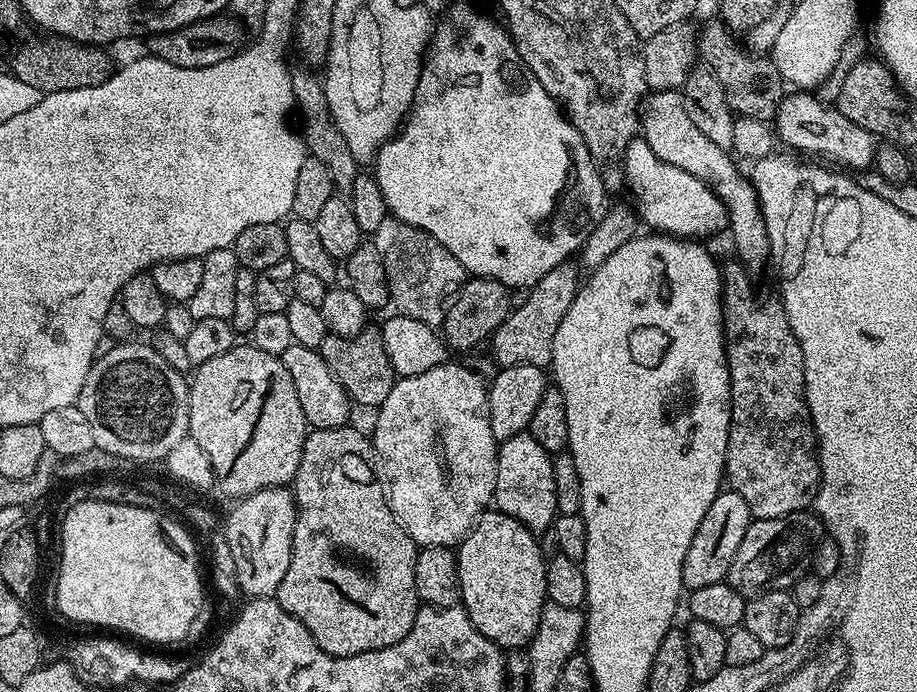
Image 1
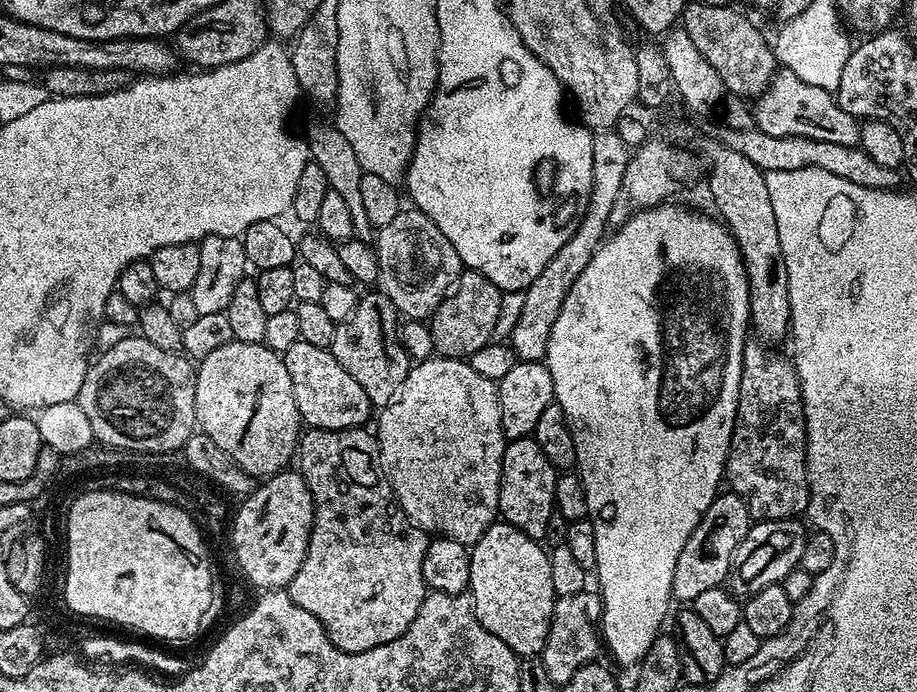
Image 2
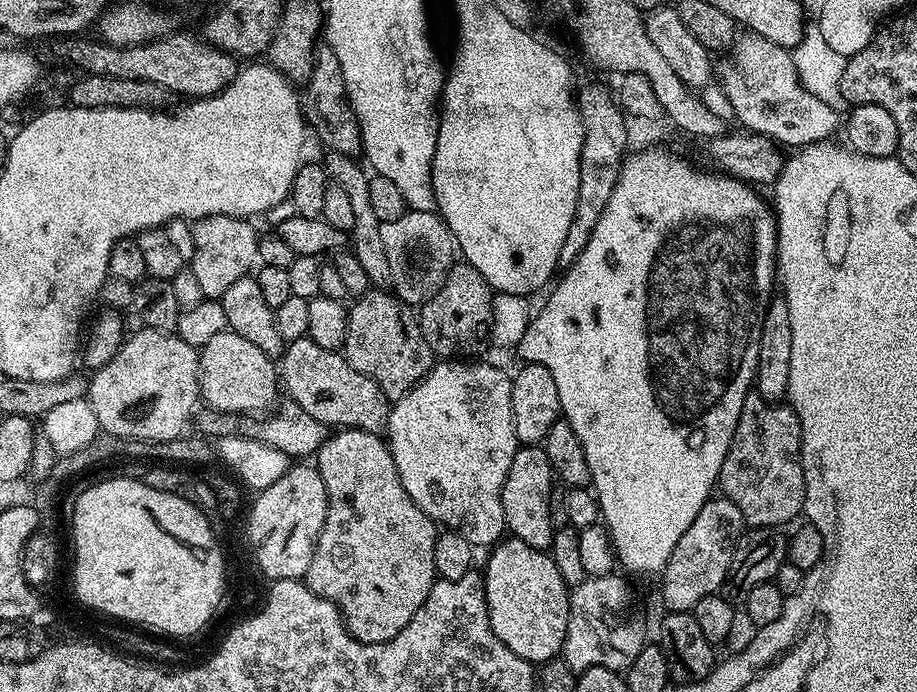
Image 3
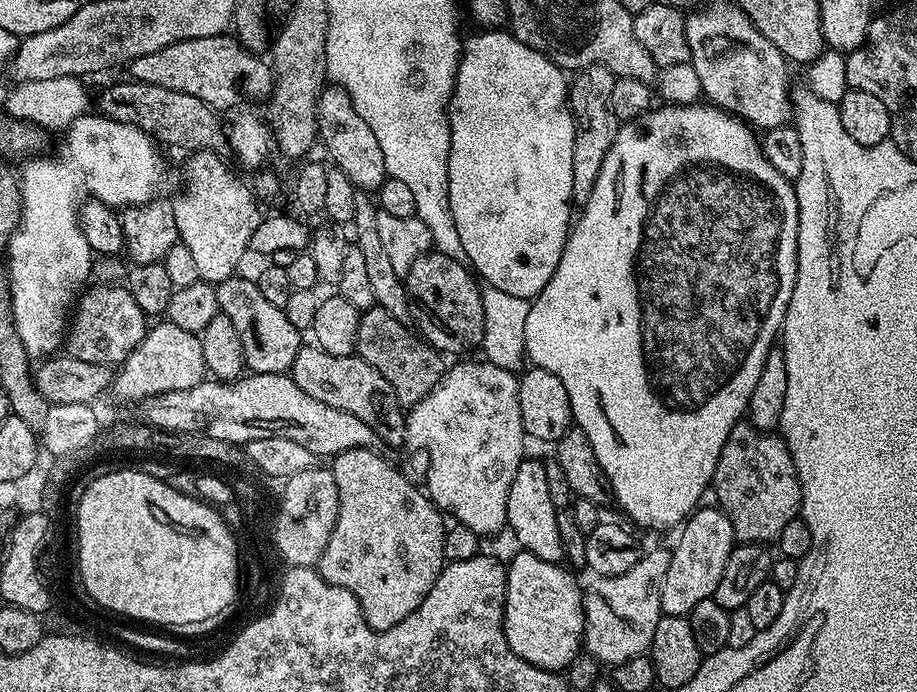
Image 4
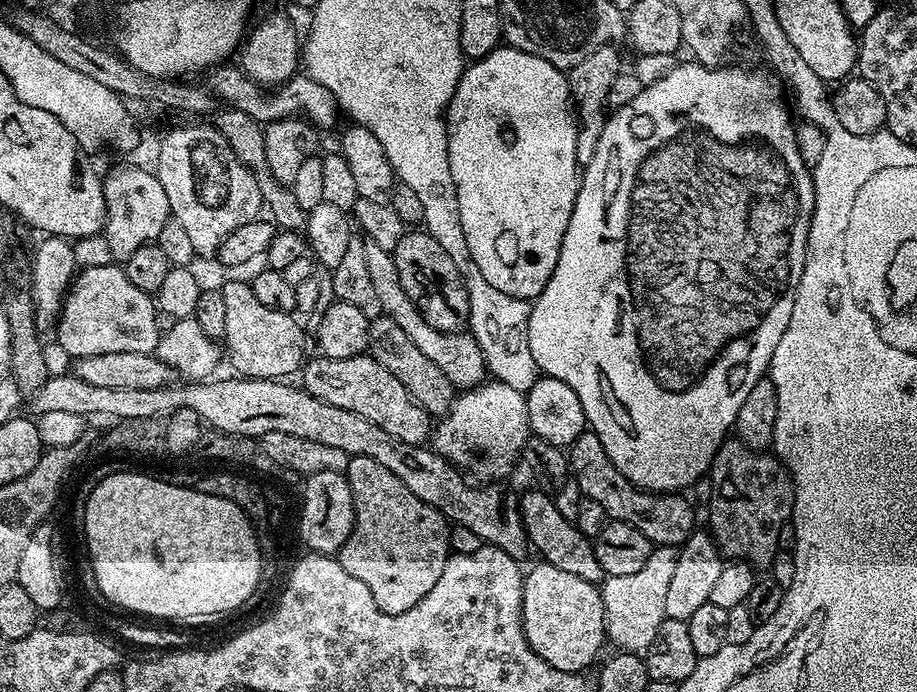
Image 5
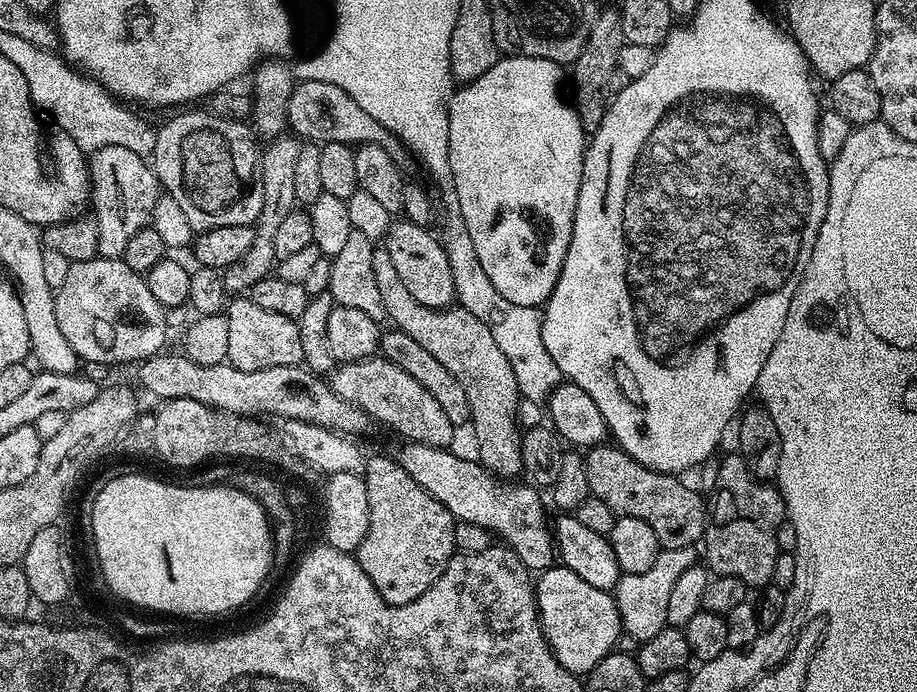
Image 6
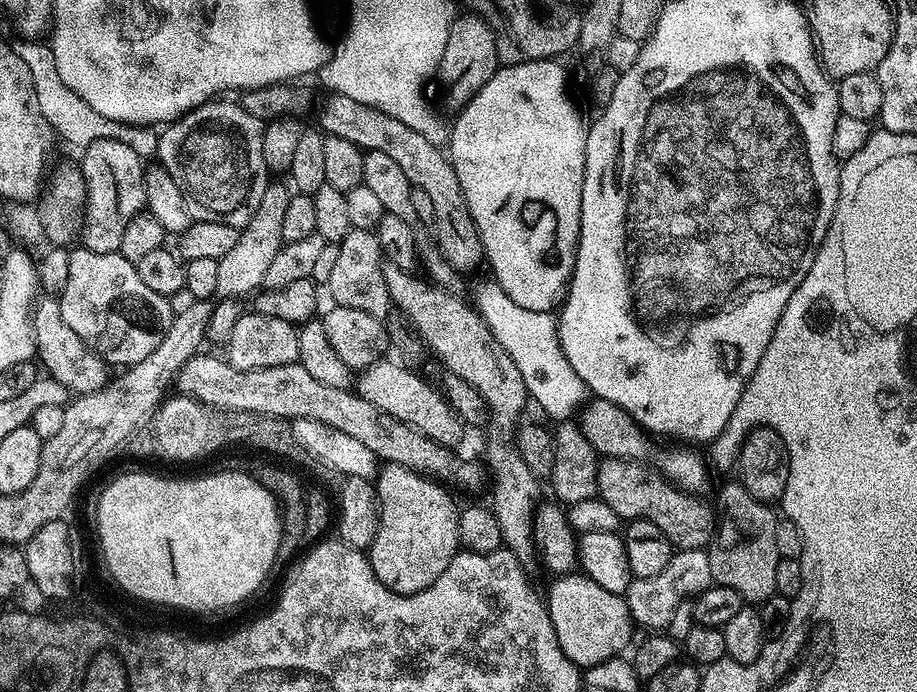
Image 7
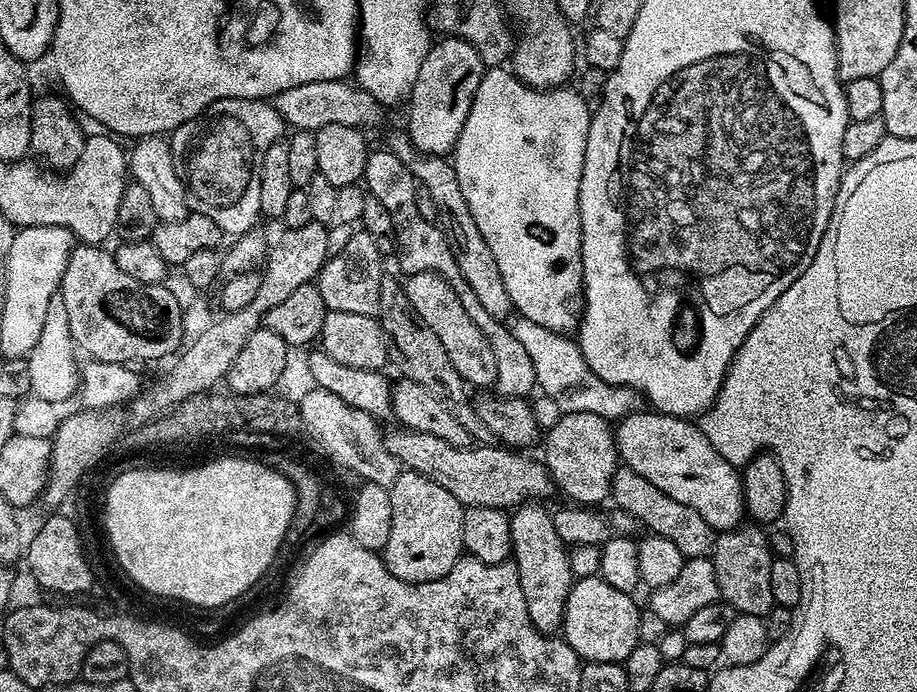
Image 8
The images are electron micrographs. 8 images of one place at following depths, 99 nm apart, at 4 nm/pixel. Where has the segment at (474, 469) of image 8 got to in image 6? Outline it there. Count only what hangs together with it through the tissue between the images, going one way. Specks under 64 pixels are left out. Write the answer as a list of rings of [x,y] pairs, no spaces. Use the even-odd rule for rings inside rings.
[[[180,352],[166,353],[149,356],[135,367],[137,380],[160,400],[192,399],[242,417],[264,416],[262,414],[269,412],[275,418],[305,420],[307,424],[317,424],[350,437],[374,428],[374,421],[361,408],[338,398],[329,381],[308,371],[307,367],[291,364],[244,371],[227,362],[202,364]]]

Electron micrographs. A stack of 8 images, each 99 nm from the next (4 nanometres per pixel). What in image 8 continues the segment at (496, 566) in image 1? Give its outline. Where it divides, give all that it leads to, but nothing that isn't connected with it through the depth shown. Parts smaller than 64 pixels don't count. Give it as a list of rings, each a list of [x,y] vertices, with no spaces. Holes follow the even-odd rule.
[[[599,576],[576,580],[566,602],[563,643],[574,649],[584,662],[618,664],[630,658],[630,650],[634,650],[640,643],[638,622],[642,611],[641,605],[636,605],[632,599],[629,593],[614,590],[614,586],[610,586]]]

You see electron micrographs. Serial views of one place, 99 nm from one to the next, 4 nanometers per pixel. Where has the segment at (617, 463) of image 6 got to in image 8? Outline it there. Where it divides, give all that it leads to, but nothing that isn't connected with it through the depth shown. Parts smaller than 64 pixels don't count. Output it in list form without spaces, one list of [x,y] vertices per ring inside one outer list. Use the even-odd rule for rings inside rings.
[[[623,466],[617,467],[612,479],[610,500],[611,503],[616,503],[615,507],[619,511],[634,517],[639,525],[644,527],[645,524],[651,535],[670,538],[670,542],[674,542],[674,546],[678,546],[678,550],[682,550],[685,558],[708,556],[711,553],[717,533],[706,522],[706,518],[702,518],[702,514],[698,514],[698,510],[694,510],[682,502],[674,502],[674,498],[670,498],[670,494],[662,494],[662,490],[658,490],[658,486],[654,486],[654,482],[646,482],[646,478],[642,478],[642,474],[634,474],[634,470]]]

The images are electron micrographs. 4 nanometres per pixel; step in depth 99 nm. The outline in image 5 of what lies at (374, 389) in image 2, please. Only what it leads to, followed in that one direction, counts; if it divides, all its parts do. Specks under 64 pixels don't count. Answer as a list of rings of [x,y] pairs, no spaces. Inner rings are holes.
[[[377,316],[371,321],[367,355],[386,366],[386,370],[390,370],[390,374],[394,374],[394,378],[410,390],[412,397],[428,411],[429,416],[443,418],[452,408],[454,385],[450,378],[446,378],[446,374],[442,374],[442,370],[438,370],[438,366],[434,366],[434,362],[430,362],[418,346],[414,346],[414,342],[410,342],[409,336],[389,316]]]

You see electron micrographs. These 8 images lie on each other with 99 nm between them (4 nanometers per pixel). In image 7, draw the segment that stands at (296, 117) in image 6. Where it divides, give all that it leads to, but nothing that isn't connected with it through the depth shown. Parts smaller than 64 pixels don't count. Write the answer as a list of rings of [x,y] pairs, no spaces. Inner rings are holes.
[[[340,93],[331,95],[328,99],[330,100],[320,114],[321,131],[330,136],[344,138],[365,151],[380,150],[382,154],[393,159],[406,178],[409,178],[412,187],[425,190],[433,201],[434,222],[430,225],[431,231],[434,231],[432,238],[446,262],[450,262],[450,266],[454,266],[454,270],[461,274],[469,274],[479,264],[483,265],[485,258],[481,236],[470,217],[457,171],[445,151],[443,154],[435,141],[418,133],[418,130],[411,129],[398,118],[383,114],[365,103],[356,102]]]

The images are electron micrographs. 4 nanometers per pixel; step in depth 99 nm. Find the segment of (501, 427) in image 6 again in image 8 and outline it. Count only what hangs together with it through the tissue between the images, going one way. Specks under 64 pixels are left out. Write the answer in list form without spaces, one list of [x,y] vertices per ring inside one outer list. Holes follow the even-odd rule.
[[[419,272],[407,277],[403,281],[406,297],[410,305],[418,312],[418,316],[434,330],[435,337],[442,342],[446,348],[446,354],[450,356],[454,369],[461,378],[469,385],[477,384],[480,390],[487,386],[495,385],[498,374],[498,362],[496,361],[496,350],[492,347],[492,341],[482,334],[482,330],[466,314],[462,302],[458,302],[458,294],[454,294],[454,286],[446,278],[442,278],[436,272]],[[543,503],[521,504],[510,516],[510,538],[512,539],[511,559],[522,582],[522,598],[526,598],[526,614],[533,629],[544,636],[552,636],[564,626],[566,602],[574,577],[570,570],[569,549],[554,531],[552,512],[543,508]]]

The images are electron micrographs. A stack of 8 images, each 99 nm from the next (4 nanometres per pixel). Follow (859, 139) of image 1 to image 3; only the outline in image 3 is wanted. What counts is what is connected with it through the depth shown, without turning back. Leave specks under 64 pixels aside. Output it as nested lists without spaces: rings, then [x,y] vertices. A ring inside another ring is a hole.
[[[745,31],[733,40],[730,51],[721,56],[724,57],[718,60],[718,83],[724,88],[727,98],[730,98],[735,119],[744,127],[741,129],[757,137],[767,138],[769,141],[777,140],[780,144],[792,144],[791,146],[815,144],[835,137],[832,135],[841,127],[841,117],[836,110],[822,102],[821,98],[816,98],[802,84],[789,49],[762,38],[756,32]]]

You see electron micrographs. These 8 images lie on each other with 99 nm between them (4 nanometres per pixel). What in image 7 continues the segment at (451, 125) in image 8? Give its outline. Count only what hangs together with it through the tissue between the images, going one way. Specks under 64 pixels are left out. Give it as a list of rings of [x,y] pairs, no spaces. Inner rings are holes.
[[[457,15],[453,19],[450,34],[446,38],[446,50],[442,50],[442,62],[438,73],[440,96],[452,114],[459,113],[461,108],[465,108],[470,98],[474,98],[474,94],[478,94],[478,90],[482,90],[482,86],[490,82],[499,63],[496,54],[496,35],[492,28],[480,16],[467,15]]]

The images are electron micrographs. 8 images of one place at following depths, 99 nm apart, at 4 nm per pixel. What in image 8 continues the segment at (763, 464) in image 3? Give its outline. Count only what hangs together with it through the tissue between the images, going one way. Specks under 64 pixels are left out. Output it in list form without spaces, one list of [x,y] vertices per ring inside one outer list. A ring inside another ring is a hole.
[[[744,527],[729,528],[728,531],[717,535],[710,553],[714,578],[718,578],[720,599],[734,606],[737,614],[765,617],[776,604],[774,594],[770,590],[770,566],[774,555],[769,547],[769,537],[763,527]]]

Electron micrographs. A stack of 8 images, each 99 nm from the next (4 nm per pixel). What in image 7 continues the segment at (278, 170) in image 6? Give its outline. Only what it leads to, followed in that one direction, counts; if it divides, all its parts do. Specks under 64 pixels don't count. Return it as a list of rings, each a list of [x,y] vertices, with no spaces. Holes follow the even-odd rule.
[[[276,182],[269,183],[262,196],[262,202],[258,202],[258,210],[254,210],[254,214],[250,214],[250,222],[246,222],[244,227],[239,229],[238,242],[234,242],[234,247],[218,260],[215,295],[217,299],[242,298],[244,294],[255,293],[263,285],[267,267],[283,244],[281,238],[283,216],[290,195],[289,187],[285,186]]]

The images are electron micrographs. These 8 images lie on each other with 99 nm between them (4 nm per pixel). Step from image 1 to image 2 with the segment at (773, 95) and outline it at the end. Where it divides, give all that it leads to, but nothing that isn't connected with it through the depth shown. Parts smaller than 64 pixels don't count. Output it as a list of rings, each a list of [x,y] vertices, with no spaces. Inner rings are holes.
[[[689,3],[684,10],[682,26],[706,62],[718,70],[725,89],[731,95],[759,98],[768,89],[778,71],[773,45],[769,37],[764,37],[738,9],[727,8],[724,4]]]

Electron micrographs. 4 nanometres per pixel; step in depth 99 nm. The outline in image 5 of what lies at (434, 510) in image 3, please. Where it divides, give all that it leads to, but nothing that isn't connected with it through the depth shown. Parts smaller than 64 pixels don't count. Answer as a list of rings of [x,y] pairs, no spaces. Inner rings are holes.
[[[492,378],[453,399],[450,411],[435,425],[430,444],[457,468],[496,482],[515,466],[516,459],[521,459],[529,439],[527,395]]]

